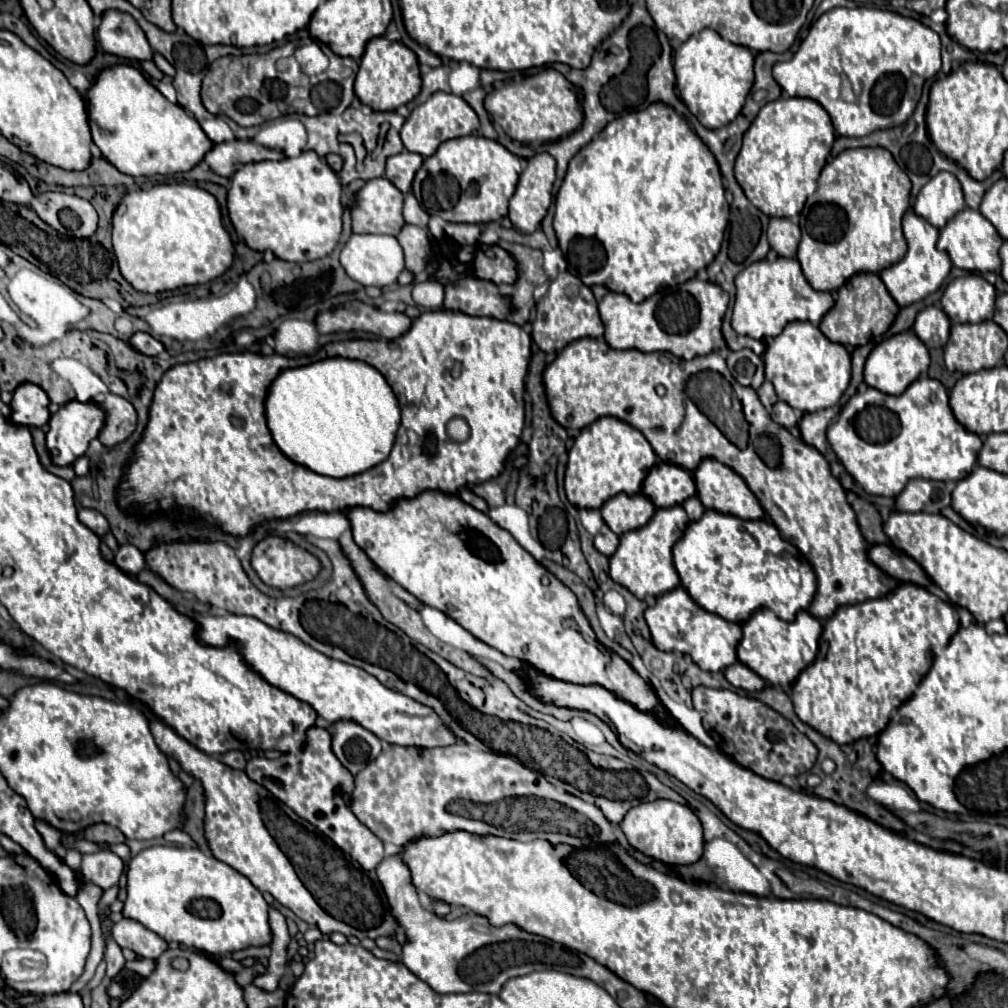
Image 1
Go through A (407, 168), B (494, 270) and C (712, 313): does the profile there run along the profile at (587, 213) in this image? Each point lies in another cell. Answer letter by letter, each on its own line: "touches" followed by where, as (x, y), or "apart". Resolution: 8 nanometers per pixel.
A: apart
B: apart
C: touches (633, 300)

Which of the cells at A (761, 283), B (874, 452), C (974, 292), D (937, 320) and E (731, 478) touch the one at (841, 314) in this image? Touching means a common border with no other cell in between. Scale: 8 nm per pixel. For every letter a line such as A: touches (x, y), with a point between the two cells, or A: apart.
A: touches (828, 311)
B: apart
C: apart
D: apart
E: apart

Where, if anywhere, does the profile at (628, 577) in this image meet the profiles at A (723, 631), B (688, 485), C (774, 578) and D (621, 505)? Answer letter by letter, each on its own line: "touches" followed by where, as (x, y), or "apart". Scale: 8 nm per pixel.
A: touches (669, 590)
B: touches (668, 506)
C: touches (672, 553)
D: touches (640, 526)

